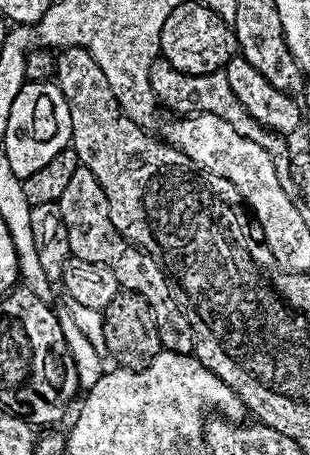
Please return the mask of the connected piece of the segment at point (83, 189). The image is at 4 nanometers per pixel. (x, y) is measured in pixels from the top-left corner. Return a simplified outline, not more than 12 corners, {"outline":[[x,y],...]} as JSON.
{"outline":[[77,169],[57,203],[70,256],[111,268],[154,312],[167,353],[192,323],[153,257],[116,231],[104,187]]}

